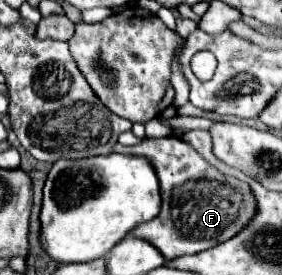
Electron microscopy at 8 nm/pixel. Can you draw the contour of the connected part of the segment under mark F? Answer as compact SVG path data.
M171 135L163 139L143 139L139 145L115 145L115 153L149 159L161 187L161 211L155 219L141 223L131 231L133 237L149 241L165 259L193 255L231 239L255 213L255 199L245 181L219 173L189 143Z

